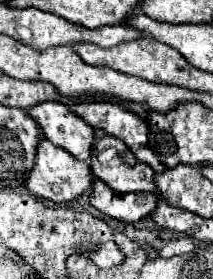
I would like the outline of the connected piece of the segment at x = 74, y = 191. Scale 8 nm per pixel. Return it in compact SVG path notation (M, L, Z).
M42 138L42 142L38 142L34 170L30 170L30 178L26 178L26 188L32 194L52 200L52 202L70 202L70 200L78 198L82 192L92 188L92 172L90 172L88 162L76 160L74 156L66 154L66 150L54 146L46 138Z

